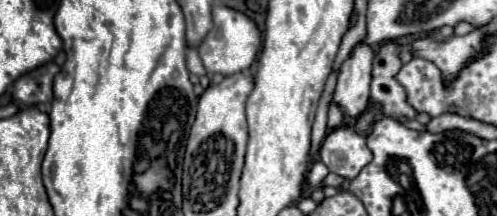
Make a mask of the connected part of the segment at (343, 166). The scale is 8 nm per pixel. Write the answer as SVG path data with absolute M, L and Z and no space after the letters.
M349 127L331 131L325 137L319 155L331 173L337 173L347 181L357 177L357 173L361 173L361 169L373 159L365 137Z

